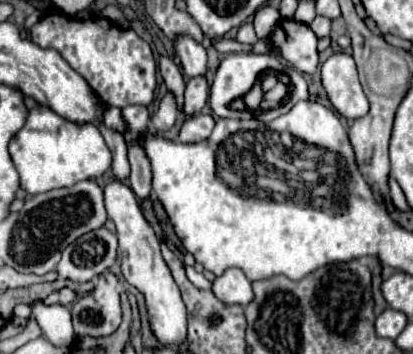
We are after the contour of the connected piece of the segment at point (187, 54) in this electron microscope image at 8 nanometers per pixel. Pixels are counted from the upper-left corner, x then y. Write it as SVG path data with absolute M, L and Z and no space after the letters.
M178 36L178 40L172 44L186 76L194 78L206 74L206 50L200 42L196 42L192 36Z

